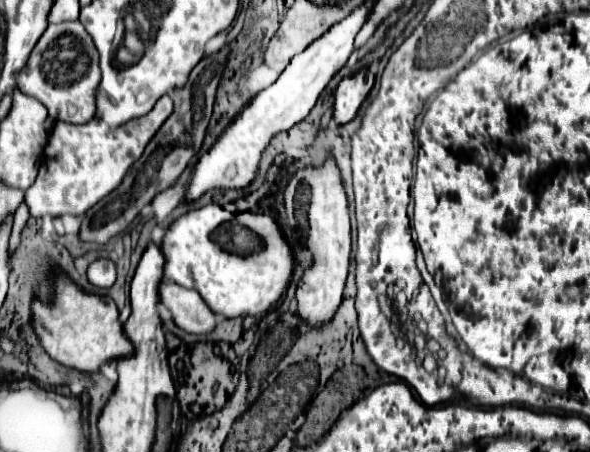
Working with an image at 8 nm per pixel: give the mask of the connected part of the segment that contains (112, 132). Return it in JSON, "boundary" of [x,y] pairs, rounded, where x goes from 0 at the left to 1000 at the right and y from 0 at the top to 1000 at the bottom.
{"boundary":[[[276,210],[266,219],[253,254],[222,263],[205,281],[178,281],[164,259],[141,277],[93,268],[69,347],[66,387],[59,405],[42,423],[42,449],[49,454],[53,480],[97,480],[110,471],[137,476],[154,462],[205,405],[225,356],[239,347],[246,316],[253,316],[253,308],[266,294],[290,246],[293,223],[286,210]]]}

